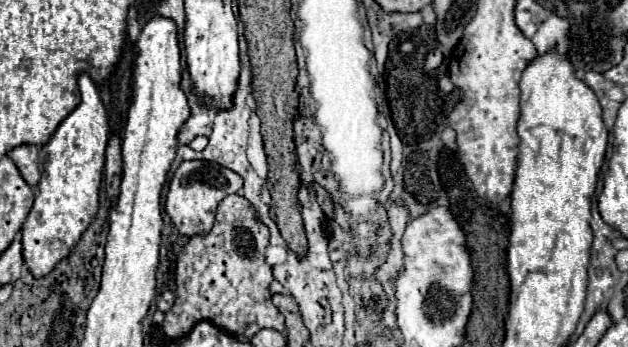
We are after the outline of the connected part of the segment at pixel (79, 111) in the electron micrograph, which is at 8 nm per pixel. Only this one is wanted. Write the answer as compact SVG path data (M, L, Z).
M85 71L77 75L77 87L81 103L61 121L51 139L40 149L41 181L37 185L35 203L21 229L23 257L33 277L47 275L61 259L65 259L97 215L109 123L101 93Z

